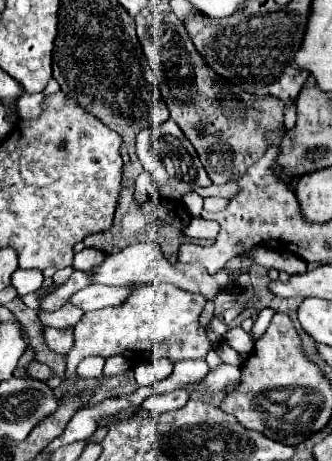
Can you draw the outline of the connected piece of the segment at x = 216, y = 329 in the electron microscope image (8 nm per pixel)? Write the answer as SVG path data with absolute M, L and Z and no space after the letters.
M214 317L210 321L210 325L208 325L208 337L210 337L210 341L212 341L214 347L218 347L220 337L222 337L222 331L226 331L226 329L228 329L228 325L224 325L218 317Z

